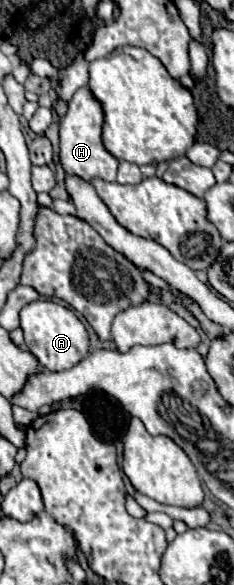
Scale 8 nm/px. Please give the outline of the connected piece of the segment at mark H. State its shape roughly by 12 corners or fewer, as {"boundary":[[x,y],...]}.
{"boundary":[[81,86],[61,120],[67,174],[113,182],[117,158],[101,140],[103,108]]}

